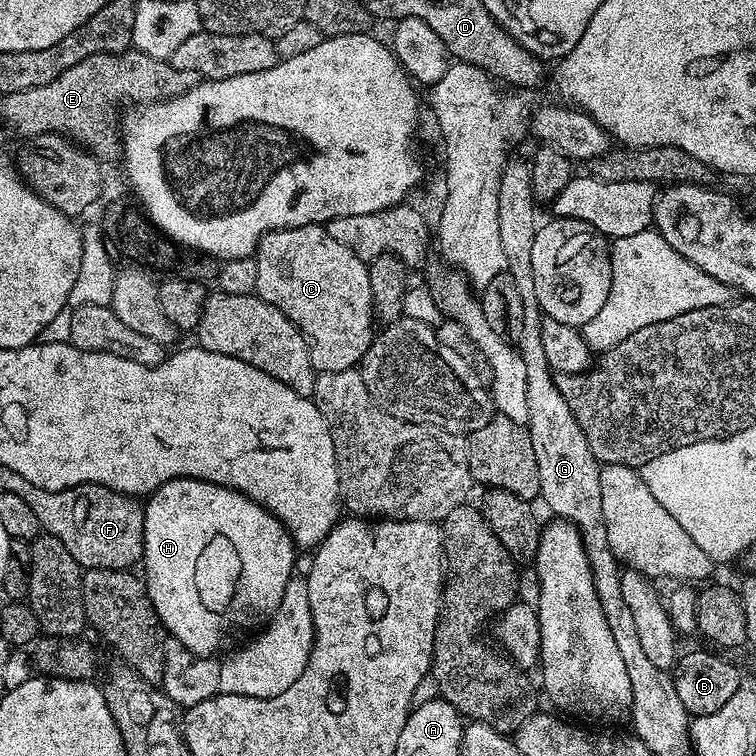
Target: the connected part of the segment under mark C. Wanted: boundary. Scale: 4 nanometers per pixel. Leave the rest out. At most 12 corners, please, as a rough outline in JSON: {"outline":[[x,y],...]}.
{"outline":[[307,224],[267,232],[255,295],[317,373],[372,344],[366,261]]}

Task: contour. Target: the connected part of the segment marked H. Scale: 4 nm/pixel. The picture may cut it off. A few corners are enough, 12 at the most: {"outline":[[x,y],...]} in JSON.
{"outline":[[233,488],[144,504],[165,633],[227,653],[272,619],[298,549]]}

